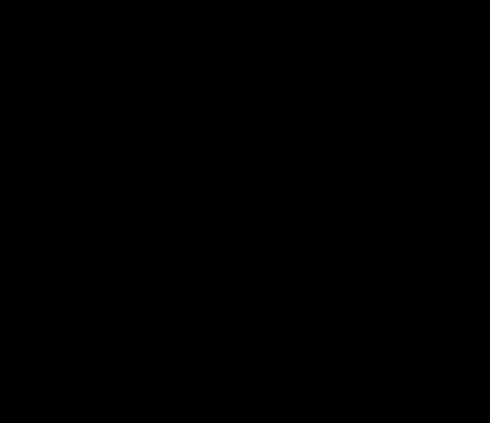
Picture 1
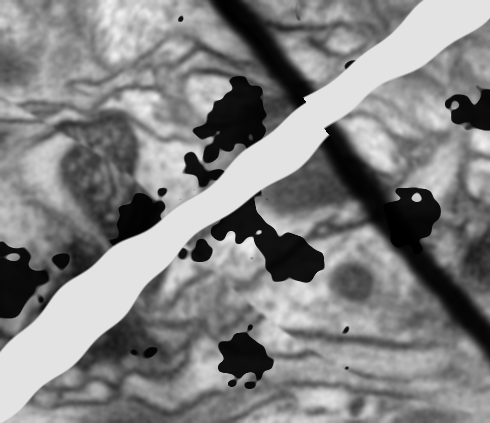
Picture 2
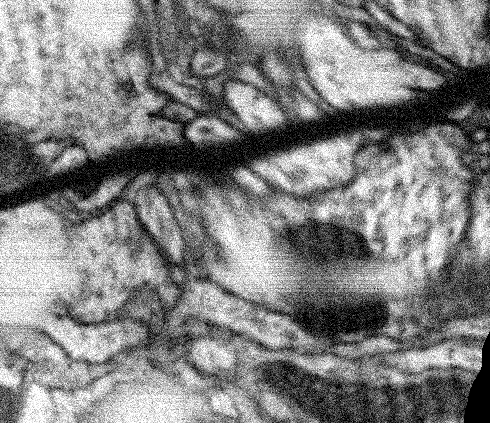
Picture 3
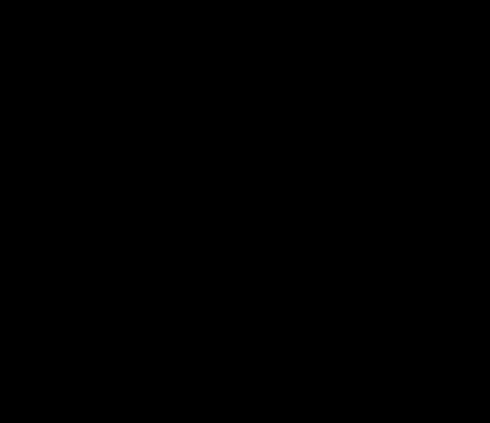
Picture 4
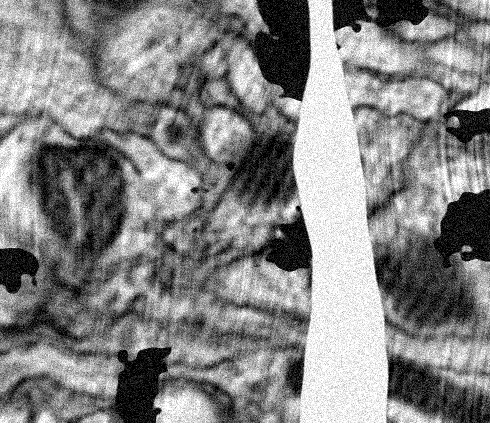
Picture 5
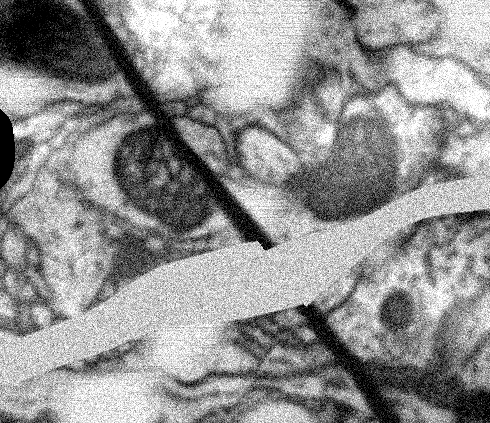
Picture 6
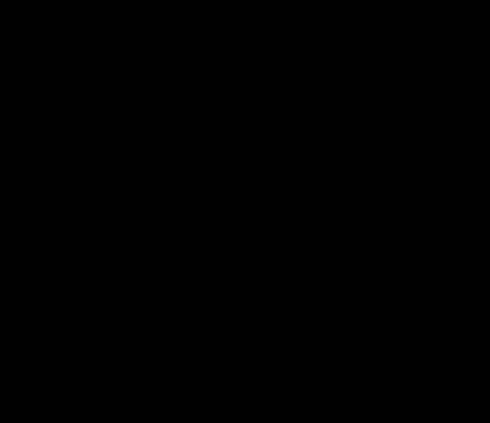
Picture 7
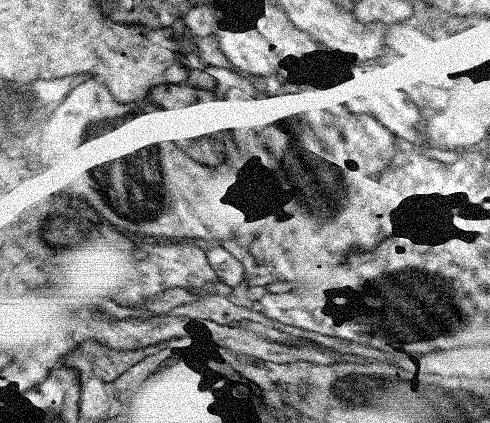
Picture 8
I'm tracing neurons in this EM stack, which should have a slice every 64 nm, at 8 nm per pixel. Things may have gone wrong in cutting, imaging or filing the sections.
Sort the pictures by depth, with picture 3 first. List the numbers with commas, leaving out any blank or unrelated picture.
3, 8, 5, 2, 6

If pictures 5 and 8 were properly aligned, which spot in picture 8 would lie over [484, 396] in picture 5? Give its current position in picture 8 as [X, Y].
[470, 399]

